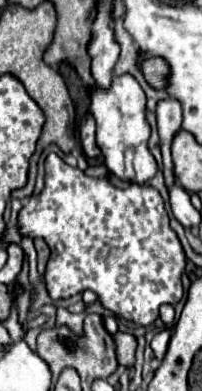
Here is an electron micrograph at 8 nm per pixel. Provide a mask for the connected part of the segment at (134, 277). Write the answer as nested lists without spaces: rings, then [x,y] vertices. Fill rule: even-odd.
[[[49,153],[45,159],[45,187],[39,195],[31,195],[23,201],[17,229],[23,237],[45,239],[51,249],[45,269],[45,285],[53,301],[91,289],[109,311],[135,325],[147,327],[159,317],[159,307],[163,303],[175,305],[183,295],[181,273],[185,269],[185,253],[169,227],[169,217],[159,191],[149,185],[131,183],[125,189],[117,189],[105,177],[87,177],[83,171],[69,167],[55,153]]]

